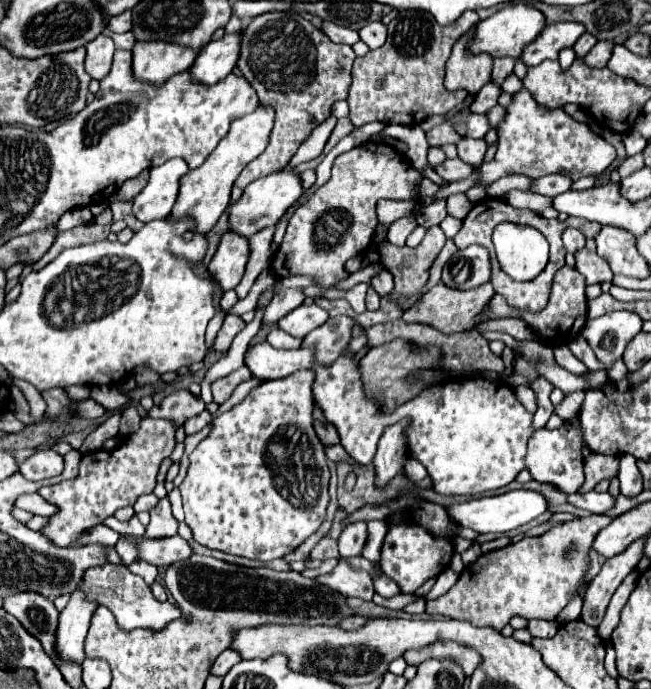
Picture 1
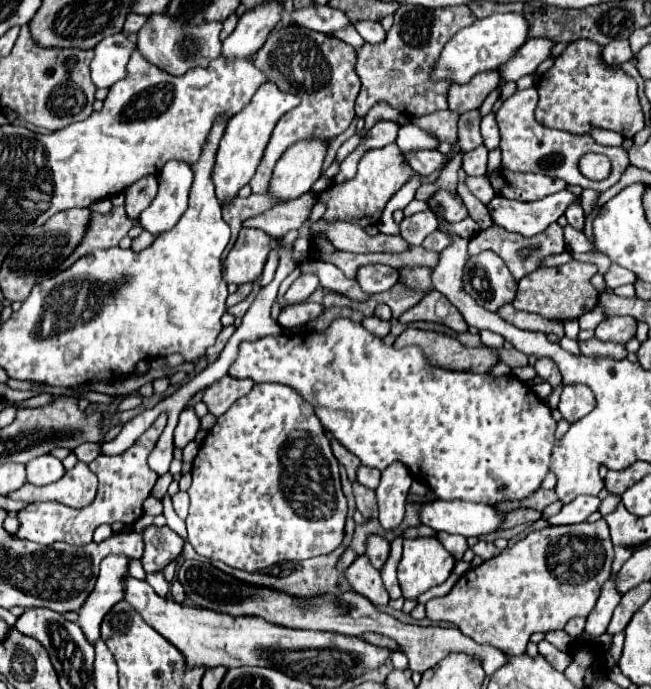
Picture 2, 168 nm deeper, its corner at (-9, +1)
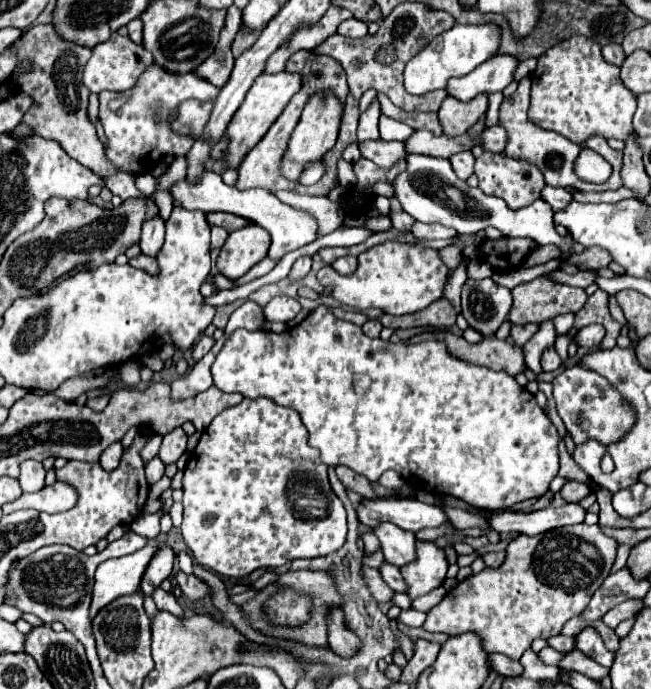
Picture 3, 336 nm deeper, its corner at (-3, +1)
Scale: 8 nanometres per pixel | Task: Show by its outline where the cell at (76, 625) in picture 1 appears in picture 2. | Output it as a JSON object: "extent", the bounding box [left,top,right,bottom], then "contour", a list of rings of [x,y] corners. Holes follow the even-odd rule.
{"extent":[79,556,131,642],"contour":[[[107,556],[101,562],[101,572],[97,578],[97,586],[83,604],[83,610],[79,610],[79,626],[87,634],[89,642],[95,642],[99,638],[99,626],[103,616],[119,602],[123,600],[123,578],[127,578],[131,558],[127,556]]]}

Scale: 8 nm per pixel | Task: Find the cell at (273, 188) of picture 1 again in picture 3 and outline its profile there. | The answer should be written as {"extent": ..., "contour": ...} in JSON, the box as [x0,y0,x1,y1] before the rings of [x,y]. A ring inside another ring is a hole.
{"extent":[281,92,343,182],"contour":[[[319,92],[307,102],[307,106],[305,106],[305,110],[301,114],[299,126],[291,134],[289,146],[285,150],[285,158],[281,160],[281,174],[287,180],[299,182],[301,172],[305,170],[305,166],[311,164],[311,162],[319,162],[327,154],[327,150],[333,148],[333,144],[337,140],[337,134],[339,134],[341,116],[343,116],[343,108],[341,108],[339,100],[331,92]]]}

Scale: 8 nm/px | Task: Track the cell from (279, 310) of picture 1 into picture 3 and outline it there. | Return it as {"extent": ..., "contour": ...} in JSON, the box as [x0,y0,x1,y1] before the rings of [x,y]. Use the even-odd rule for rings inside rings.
{"extent":[289,256,311,282],"contour":[[[303,256],[293,264],[293,268],[289,272],[289,280],[291,282],[301,280],[301,278],[305,278],[309,274],[309,270],[311,270],[311,256]]]}

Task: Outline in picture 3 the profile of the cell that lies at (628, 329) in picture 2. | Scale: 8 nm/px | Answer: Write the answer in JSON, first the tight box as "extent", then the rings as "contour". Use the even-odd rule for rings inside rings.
{"extent":[577,324,605,348],"contour":[[[591,324],[577,332],[577,342],[583,348],[593,348],[603,340],[603,336],[605,336],[605,328],[601,324]]]}

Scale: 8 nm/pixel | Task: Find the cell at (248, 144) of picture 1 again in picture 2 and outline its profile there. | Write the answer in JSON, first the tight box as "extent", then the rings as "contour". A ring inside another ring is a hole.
{"extent":[213,82,301,204],"contour":[[[267,82],[255,92],[251,102],[239,114],[231,118],[221,138],[217,160],[215,160],[215,170],[213,170],[213,184],[215,184],[215,192],[221,204],[229,204],[237,196],[239,188],[245,186],[253,178],[275,124],[285,112],[295,108],[299,102],[301,100],[297,94],[281,92],[273,82]]]}

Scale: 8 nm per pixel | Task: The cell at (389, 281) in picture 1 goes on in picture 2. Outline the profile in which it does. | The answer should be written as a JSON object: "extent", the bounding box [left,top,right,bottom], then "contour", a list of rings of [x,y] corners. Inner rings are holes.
{"extent":[357,264,397,294],"contour":[[[367,264],[357,270],[357,282],[369,294],[377,294],[393,288],[393,284],[397,282],[397,272],[395,268],[385,264]]]}

